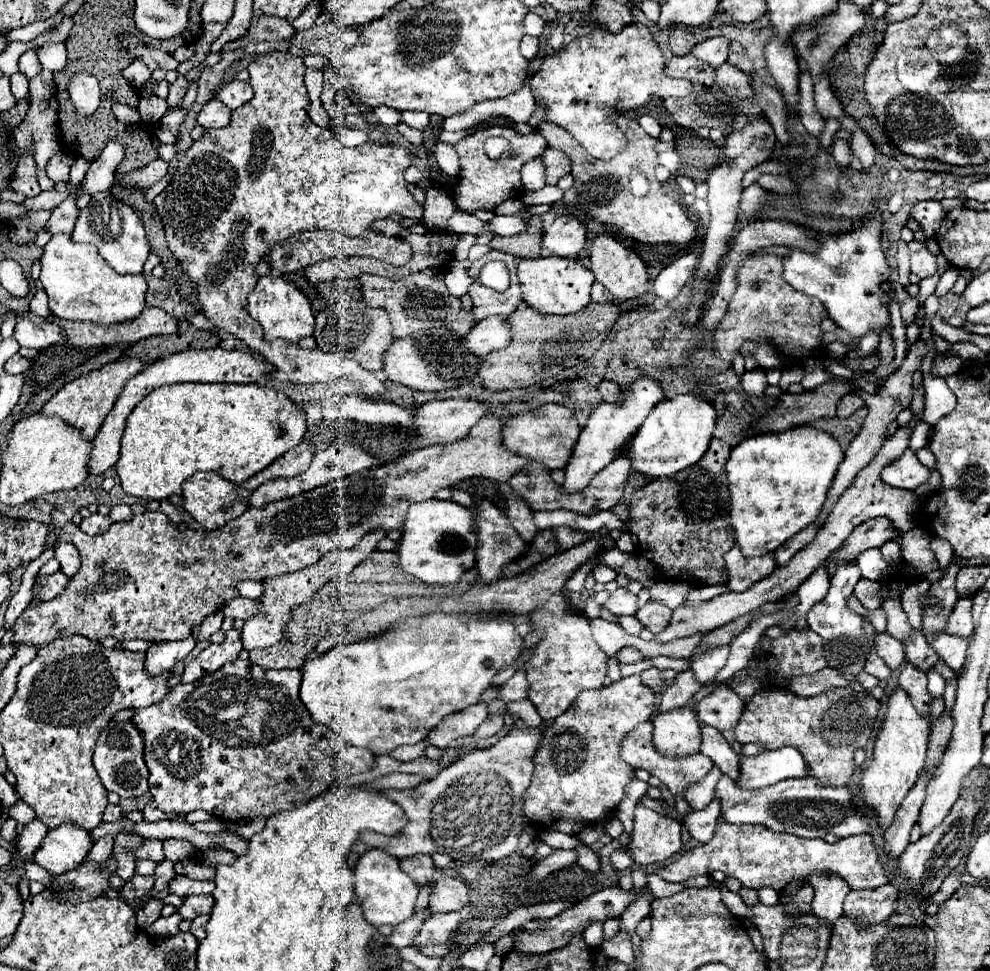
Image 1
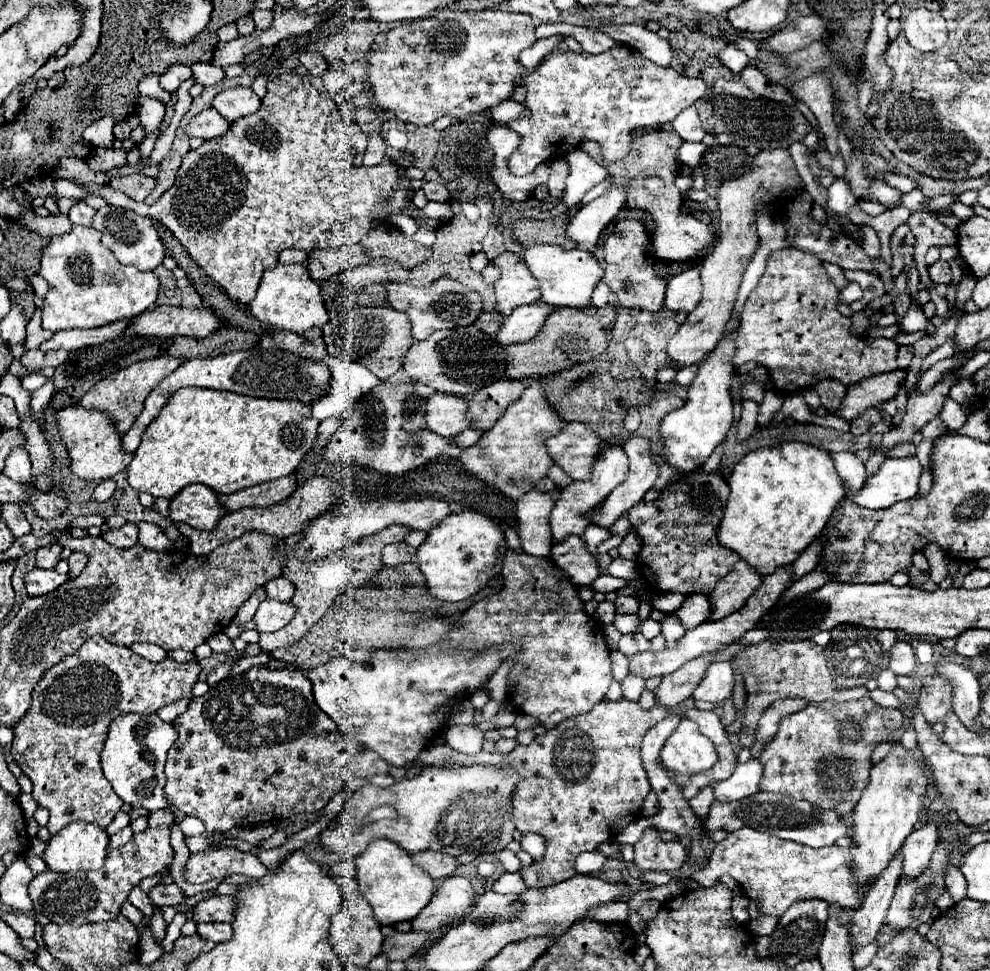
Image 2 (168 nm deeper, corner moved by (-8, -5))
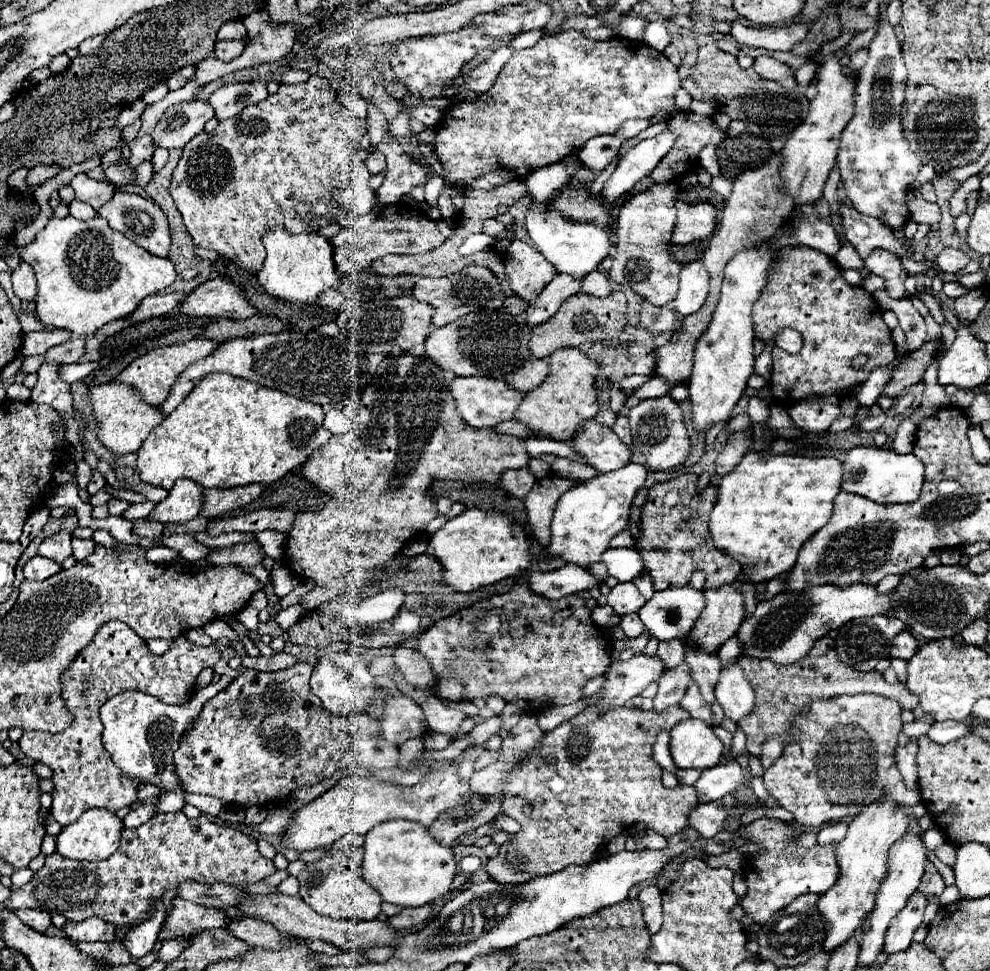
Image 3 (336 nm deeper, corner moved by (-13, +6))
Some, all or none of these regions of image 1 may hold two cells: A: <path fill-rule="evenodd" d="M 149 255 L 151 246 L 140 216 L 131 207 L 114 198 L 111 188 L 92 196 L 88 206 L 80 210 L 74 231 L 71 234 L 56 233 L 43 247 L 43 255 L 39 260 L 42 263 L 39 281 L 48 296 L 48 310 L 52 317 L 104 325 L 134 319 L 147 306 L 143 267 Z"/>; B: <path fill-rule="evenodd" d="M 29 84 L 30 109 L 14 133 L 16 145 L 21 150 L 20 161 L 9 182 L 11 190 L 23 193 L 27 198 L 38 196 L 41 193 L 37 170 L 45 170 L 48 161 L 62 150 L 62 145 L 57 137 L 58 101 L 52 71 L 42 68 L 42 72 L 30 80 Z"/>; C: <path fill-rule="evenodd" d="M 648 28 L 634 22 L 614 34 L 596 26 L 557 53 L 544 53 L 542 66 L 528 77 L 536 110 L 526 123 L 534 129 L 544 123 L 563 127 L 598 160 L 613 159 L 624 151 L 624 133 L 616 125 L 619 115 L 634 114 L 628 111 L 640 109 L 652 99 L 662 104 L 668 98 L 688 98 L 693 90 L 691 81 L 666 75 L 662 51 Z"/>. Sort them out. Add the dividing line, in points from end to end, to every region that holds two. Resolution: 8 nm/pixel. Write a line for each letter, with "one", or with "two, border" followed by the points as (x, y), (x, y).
A: two, border (71, 234), (70, 237), (74, 241), (93, 244), (99, 254), (118, 272), (142, 274)
B: two, border (21, 151), (28, 149), (31, 151), (37, 169)
C: one

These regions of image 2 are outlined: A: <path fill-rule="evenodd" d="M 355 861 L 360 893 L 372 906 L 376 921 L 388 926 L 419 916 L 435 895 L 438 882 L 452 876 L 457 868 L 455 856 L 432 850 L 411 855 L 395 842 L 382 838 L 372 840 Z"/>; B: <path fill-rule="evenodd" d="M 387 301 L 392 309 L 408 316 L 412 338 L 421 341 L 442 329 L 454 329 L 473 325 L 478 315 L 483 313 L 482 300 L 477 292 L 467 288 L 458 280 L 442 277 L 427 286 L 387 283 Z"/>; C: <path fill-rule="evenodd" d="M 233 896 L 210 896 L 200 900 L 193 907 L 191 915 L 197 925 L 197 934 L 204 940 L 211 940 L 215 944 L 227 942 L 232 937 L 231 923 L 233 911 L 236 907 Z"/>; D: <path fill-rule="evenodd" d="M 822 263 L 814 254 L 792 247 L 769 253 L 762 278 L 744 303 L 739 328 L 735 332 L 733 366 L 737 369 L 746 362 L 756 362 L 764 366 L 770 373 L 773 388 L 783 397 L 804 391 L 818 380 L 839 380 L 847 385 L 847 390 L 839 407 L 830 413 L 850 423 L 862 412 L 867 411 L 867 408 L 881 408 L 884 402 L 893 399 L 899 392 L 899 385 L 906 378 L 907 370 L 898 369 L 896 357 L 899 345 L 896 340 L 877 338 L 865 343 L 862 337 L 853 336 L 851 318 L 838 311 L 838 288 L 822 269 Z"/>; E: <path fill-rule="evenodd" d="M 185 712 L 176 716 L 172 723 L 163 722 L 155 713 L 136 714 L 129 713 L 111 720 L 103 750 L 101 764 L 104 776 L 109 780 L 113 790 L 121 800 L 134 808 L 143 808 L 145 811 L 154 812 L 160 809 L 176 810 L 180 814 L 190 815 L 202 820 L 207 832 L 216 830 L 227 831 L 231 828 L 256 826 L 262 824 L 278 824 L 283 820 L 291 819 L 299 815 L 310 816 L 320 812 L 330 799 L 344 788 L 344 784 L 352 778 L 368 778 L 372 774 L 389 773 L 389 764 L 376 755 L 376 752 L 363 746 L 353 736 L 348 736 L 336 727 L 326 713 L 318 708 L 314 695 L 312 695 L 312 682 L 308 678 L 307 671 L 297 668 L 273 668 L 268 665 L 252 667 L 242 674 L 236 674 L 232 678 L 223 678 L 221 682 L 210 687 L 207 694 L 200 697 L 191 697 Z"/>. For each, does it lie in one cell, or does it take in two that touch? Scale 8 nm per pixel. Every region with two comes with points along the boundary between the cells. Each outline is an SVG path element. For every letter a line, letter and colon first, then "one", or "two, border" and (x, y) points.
A: two, border (411, 855), (410, 859), (437, 882)
B: one
C: two, border (230, 923), (202, 922), (198, 924)
D: two, border (897, 369), (869, 375), (856, 383), (847, 385)
E: two, border (171, 723), (176, 731), (176, 738), (166, 752), (163, 765), (163, 792), (168, 808)

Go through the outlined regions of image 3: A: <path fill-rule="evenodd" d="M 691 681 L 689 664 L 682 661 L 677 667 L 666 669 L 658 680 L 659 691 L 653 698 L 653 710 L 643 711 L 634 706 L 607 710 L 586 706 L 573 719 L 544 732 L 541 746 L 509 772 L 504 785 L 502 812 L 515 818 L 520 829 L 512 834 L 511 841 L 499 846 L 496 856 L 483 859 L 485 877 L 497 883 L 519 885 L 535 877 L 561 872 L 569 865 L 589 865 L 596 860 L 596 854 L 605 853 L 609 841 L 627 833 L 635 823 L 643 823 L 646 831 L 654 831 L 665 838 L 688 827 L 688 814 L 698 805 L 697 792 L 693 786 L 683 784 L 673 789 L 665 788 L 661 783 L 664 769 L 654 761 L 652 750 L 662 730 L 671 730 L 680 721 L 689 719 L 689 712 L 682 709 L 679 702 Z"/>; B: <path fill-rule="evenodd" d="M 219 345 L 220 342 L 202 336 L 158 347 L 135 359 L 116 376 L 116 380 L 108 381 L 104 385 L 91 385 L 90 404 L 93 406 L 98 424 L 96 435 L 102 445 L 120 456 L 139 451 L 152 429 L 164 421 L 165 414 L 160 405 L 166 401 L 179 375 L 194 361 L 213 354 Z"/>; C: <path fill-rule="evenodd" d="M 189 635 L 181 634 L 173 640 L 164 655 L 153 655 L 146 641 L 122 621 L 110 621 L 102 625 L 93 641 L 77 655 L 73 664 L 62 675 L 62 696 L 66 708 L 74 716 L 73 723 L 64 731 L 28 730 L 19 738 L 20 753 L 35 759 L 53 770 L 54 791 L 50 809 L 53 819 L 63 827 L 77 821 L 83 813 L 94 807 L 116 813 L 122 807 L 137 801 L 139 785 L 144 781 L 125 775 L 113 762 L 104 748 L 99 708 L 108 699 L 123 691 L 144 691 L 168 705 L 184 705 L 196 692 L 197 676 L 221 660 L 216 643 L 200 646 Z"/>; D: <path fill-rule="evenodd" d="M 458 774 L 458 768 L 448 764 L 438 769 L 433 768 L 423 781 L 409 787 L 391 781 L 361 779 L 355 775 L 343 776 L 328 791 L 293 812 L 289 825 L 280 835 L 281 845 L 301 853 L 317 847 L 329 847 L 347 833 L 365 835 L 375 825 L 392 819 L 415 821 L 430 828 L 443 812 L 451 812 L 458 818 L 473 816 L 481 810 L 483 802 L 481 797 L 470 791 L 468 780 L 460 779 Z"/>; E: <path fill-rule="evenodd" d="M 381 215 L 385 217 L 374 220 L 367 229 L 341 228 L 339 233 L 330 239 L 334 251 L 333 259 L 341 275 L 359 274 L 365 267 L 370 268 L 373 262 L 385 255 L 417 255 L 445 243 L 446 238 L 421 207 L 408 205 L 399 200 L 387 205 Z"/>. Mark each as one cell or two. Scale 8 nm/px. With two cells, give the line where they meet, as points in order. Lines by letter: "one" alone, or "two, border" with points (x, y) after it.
A: two, border (678, 704), (673, 704), (660, 712), (651, 710)
B: two, border (116, 380), (118, 379), (130, 384), (147, 402), (159, 406)
C: one
D: one
E: one

